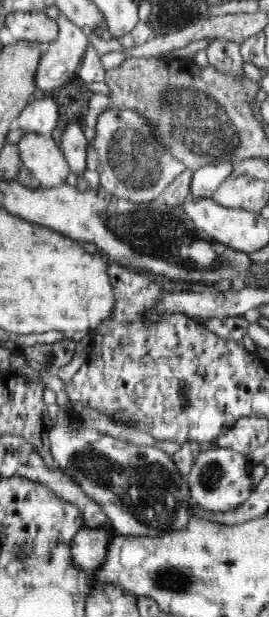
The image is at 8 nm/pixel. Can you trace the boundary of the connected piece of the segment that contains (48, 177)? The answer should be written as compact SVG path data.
M26 132L17 143L23 165L33 173L41 187L65 185L71 167L61 148L50 135Z

